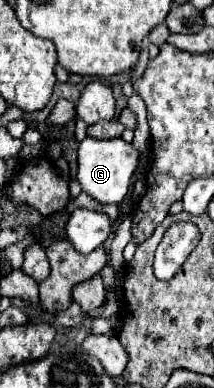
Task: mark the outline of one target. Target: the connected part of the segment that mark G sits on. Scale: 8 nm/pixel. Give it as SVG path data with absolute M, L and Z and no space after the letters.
M85 137L79 143L79 153L77 153L77 181L81 189L101 205L121 203L129 191L131 177L137 169L137 159L139 155L133 149L133 145L125 143L121 137L117 139Z

